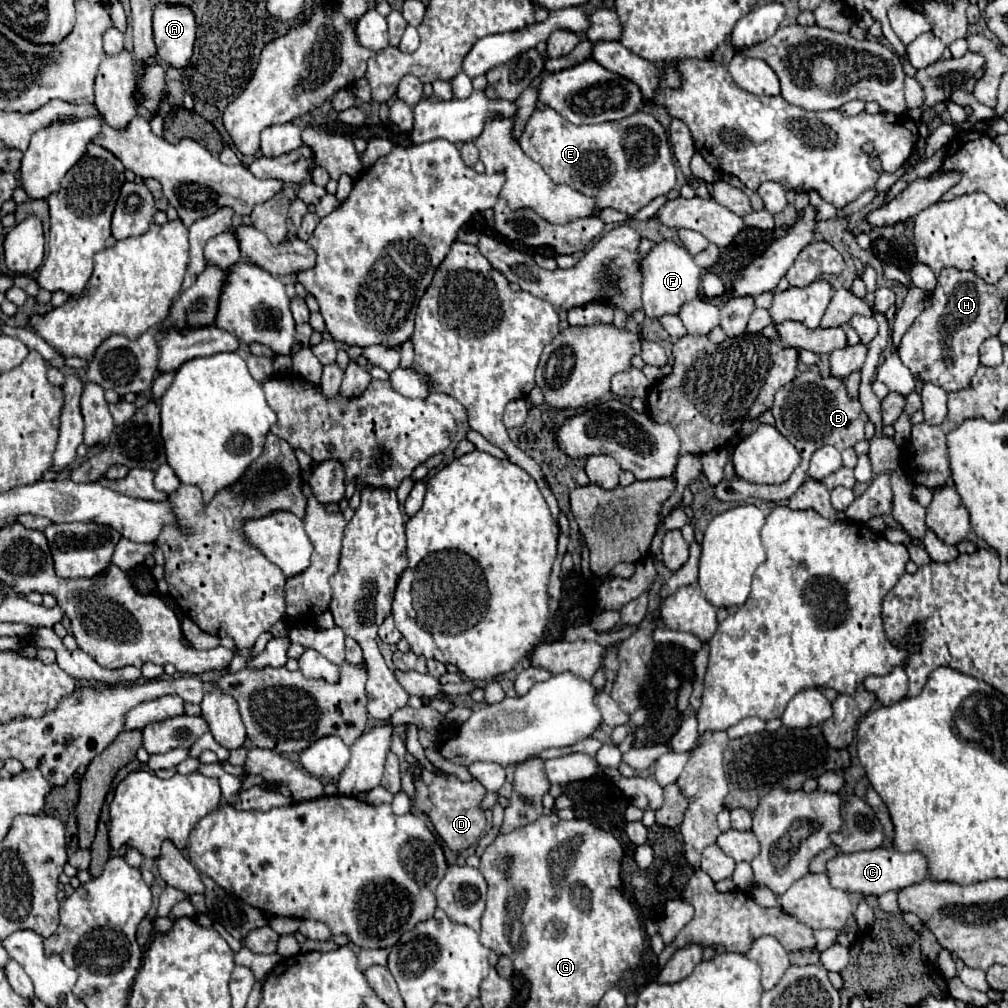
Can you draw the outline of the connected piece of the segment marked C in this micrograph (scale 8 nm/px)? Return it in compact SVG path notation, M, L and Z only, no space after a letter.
M876 848L870 852L854 852L854 854L838 854L828 860L826 874L830 878L830 886L844 892L860 892L864 896L884 894L888 890L902 890L910 884L922 882L928 876L926 858L920 852L898 852L894 848Z

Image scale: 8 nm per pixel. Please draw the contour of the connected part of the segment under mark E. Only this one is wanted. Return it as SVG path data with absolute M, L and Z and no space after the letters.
M552 108L534 110L534 114L526 122L524 132L520 136L520 146L534 162L538 162L546 170L546 174L554 182L570 184L572 188L590 192L590 196L598 196L600 210L616 208L626 214L636 214L656 196L668 194L668 190L672 190L676 184L676 168L672 164L672 152L666 140L666 132L658 120L654 120L650 114L642 110L634 112L628 118L622 118L620 122L582 124L582 126L570 124L566 118L562 118Z

